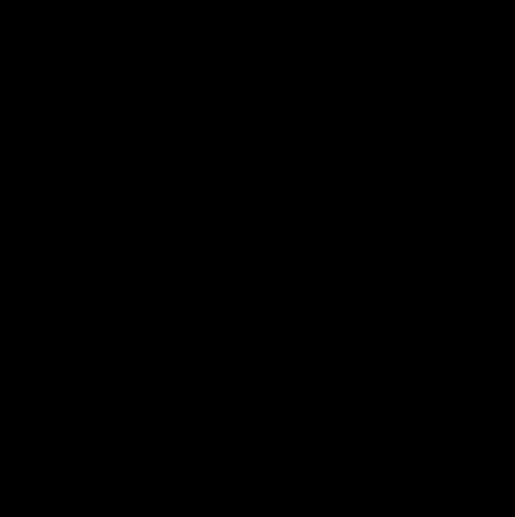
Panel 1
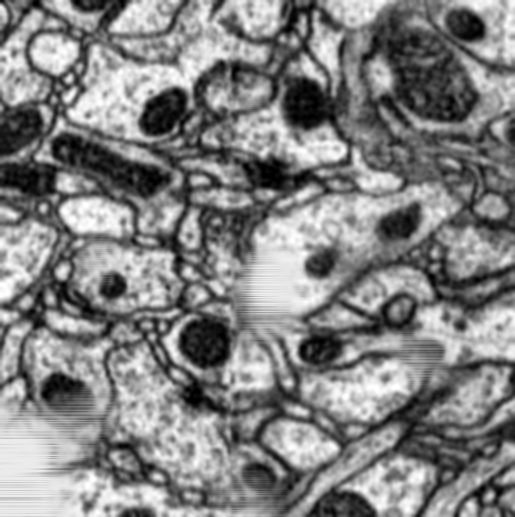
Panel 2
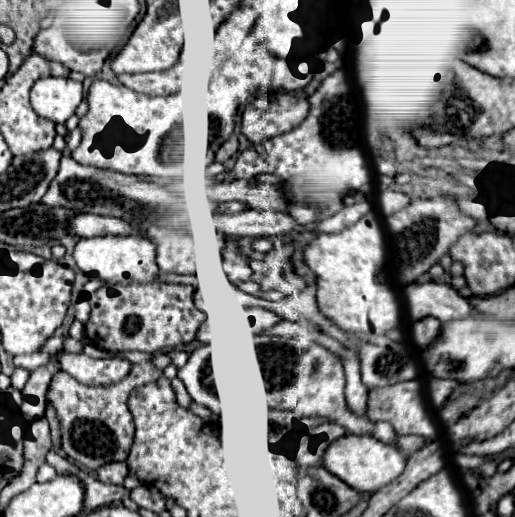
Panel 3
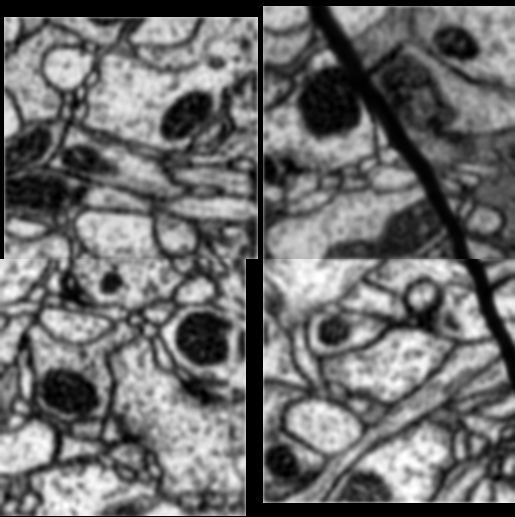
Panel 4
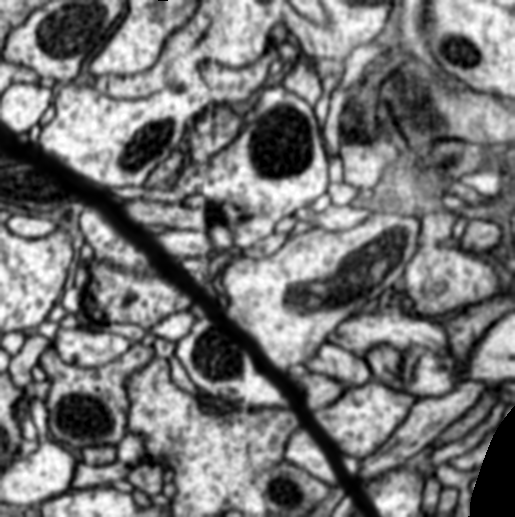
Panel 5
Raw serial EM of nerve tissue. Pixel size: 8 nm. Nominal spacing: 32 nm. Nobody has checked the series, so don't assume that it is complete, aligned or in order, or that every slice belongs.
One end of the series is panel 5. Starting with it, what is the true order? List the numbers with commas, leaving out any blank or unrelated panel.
5, 4, 3, 2

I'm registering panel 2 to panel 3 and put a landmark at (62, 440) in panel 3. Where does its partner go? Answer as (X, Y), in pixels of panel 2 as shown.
(38, 396)

